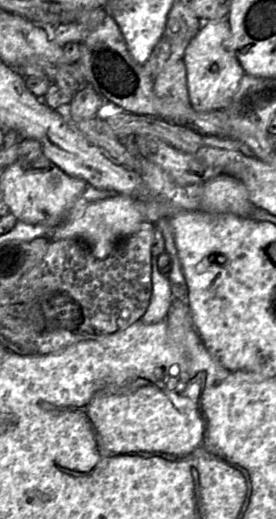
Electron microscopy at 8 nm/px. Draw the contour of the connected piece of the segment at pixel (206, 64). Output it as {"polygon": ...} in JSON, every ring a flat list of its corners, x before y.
{"polygon":[[227,18,204,21,188,44,183,60,191,106,199,112,224,110,235,94,244,70,229,47,230,26]]}

